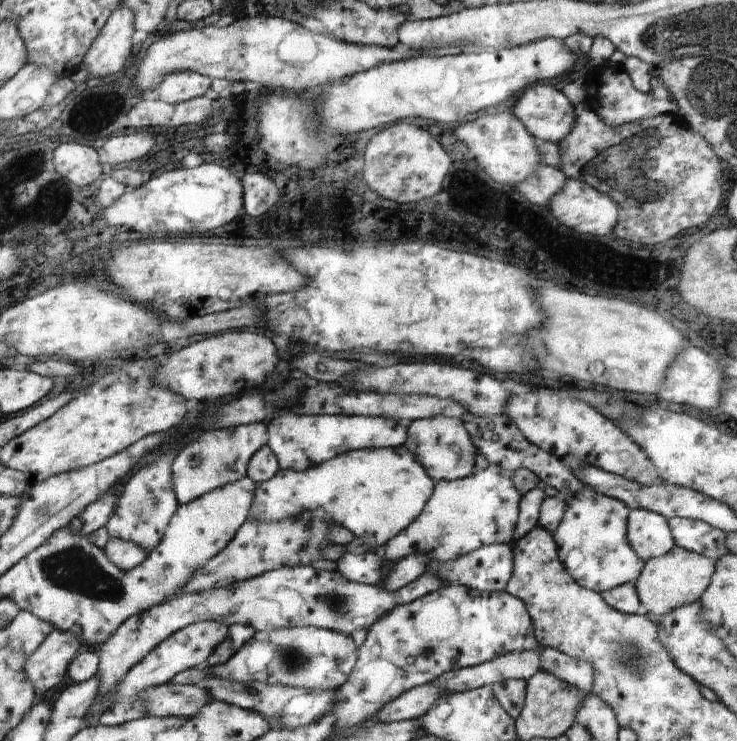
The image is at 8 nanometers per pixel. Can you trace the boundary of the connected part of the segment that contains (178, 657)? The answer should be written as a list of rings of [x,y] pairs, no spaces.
[[[216,621],[194,623],[185,629],[179,630],[168,641],[164,641],[156,650],[153,650],[149,657],[134,668],[129,676],[125,678],[117,695],[117,702],[121,697],[132,698],[136,695],[139,696],[141,692],[151,686],[172,682],[181,672],[194,667],[202,668],[207,666],[209,658],[215,653],[217,646],[226,641],[228,636],[229,626]]]

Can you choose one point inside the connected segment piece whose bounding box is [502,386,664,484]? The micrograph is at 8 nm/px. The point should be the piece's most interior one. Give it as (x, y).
(560, 425)

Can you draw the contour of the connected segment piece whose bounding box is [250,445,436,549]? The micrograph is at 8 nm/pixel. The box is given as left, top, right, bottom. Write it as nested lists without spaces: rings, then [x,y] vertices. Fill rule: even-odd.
[[[405,445],[396,448],[362,449],[342,453],[322,465],[305,471],[280,469],[270,480],[257,485],[256,498],[250,510],[250,519],[274,519],[298,517],[302,511],[321,508],[335,522],[348,528],[353,536],[379,549],[408,528],[424,510],[426,502],[433,494],[436,483],[417,457]]]

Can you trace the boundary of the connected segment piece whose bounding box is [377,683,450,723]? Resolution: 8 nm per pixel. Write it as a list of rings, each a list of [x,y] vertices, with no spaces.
[[[432,683],[414,687],[384,705],[377,713],[377,720],[382,723],[415,720],[435,705],[438,697],[449,694],[449,691],[442,691]]]

